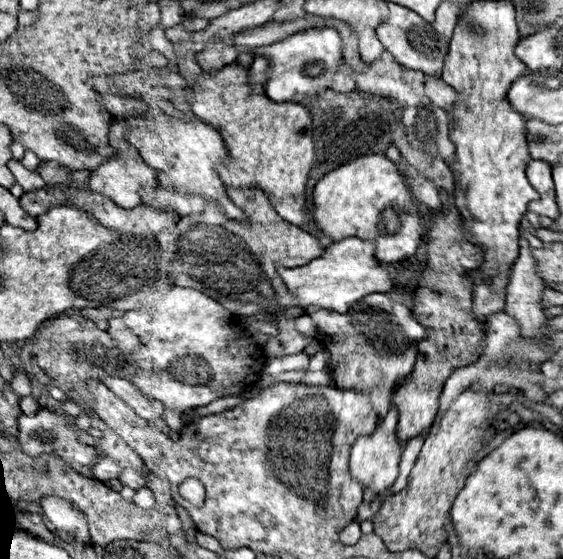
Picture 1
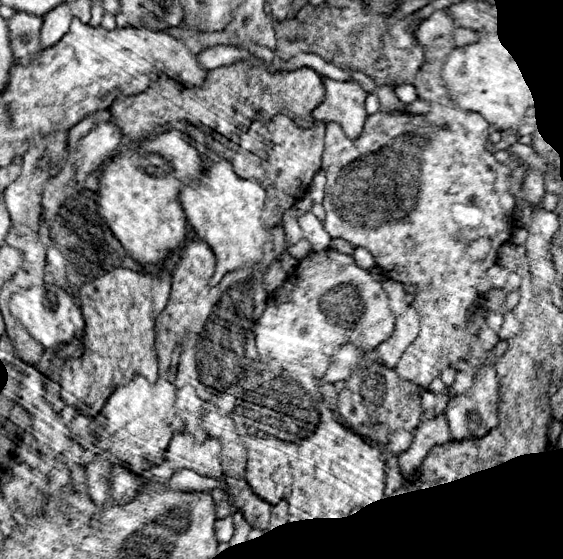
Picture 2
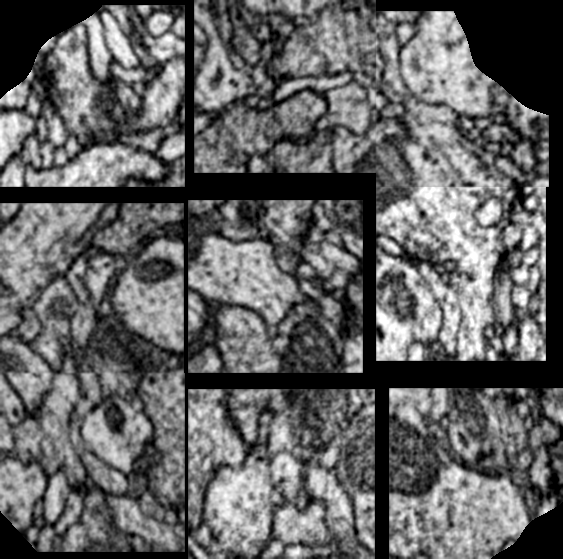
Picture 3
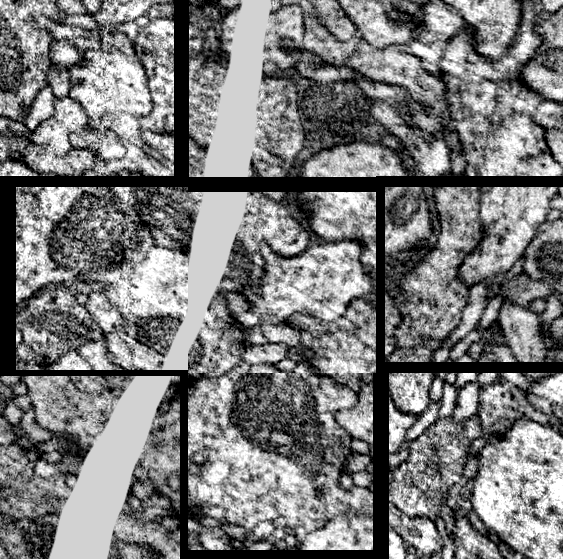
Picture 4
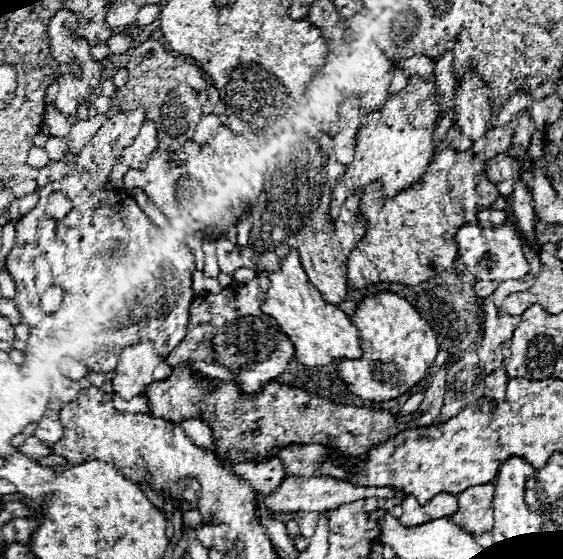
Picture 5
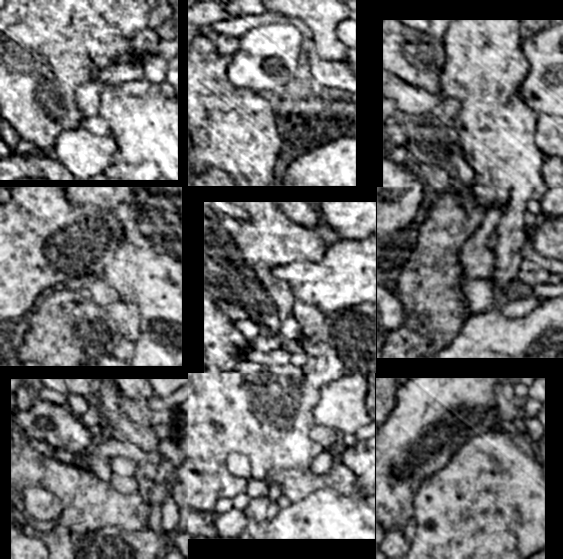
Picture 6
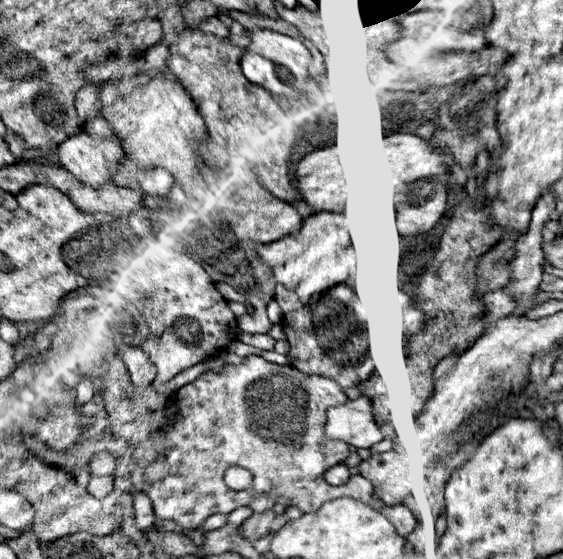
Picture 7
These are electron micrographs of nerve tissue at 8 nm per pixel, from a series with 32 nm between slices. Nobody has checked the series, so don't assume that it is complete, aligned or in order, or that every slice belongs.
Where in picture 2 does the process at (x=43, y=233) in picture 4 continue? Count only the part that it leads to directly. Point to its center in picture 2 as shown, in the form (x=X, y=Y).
(x=296, y=449)

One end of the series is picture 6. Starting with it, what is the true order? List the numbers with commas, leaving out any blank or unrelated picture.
6, 7, 5, 1, 3, 2, 4

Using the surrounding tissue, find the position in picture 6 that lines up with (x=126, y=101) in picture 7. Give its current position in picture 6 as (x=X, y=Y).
(x=123, y=102)

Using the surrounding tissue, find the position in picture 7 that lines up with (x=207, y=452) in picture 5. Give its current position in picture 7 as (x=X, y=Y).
(x=464, y=358)

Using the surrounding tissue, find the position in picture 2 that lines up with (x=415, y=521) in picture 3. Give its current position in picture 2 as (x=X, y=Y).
(x=286, y=468)

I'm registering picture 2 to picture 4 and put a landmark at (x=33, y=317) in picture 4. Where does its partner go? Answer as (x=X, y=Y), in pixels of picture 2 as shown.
(x=375, y=424)

